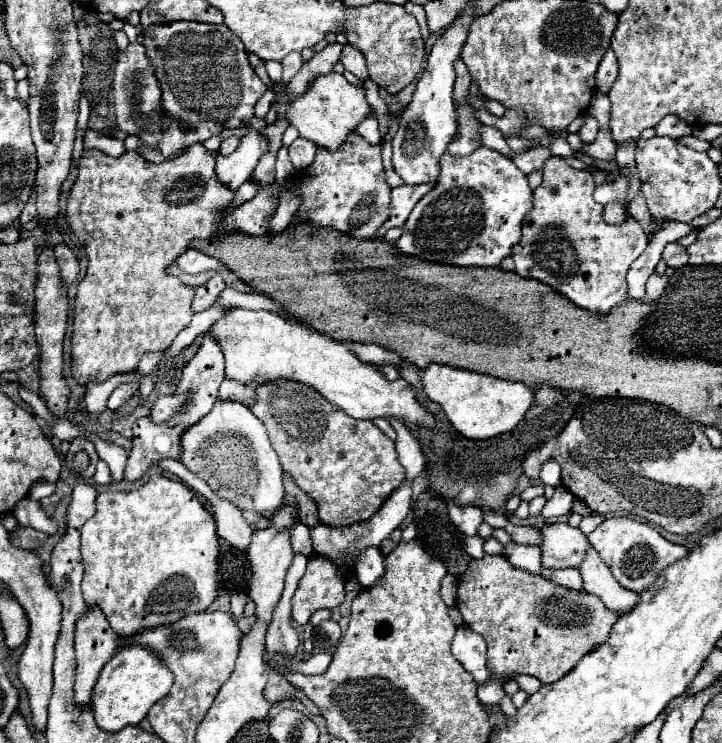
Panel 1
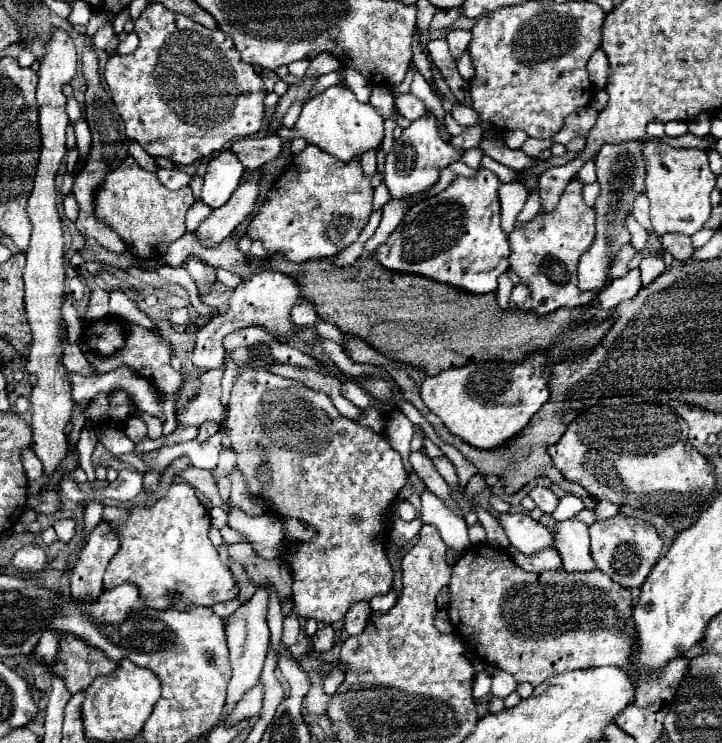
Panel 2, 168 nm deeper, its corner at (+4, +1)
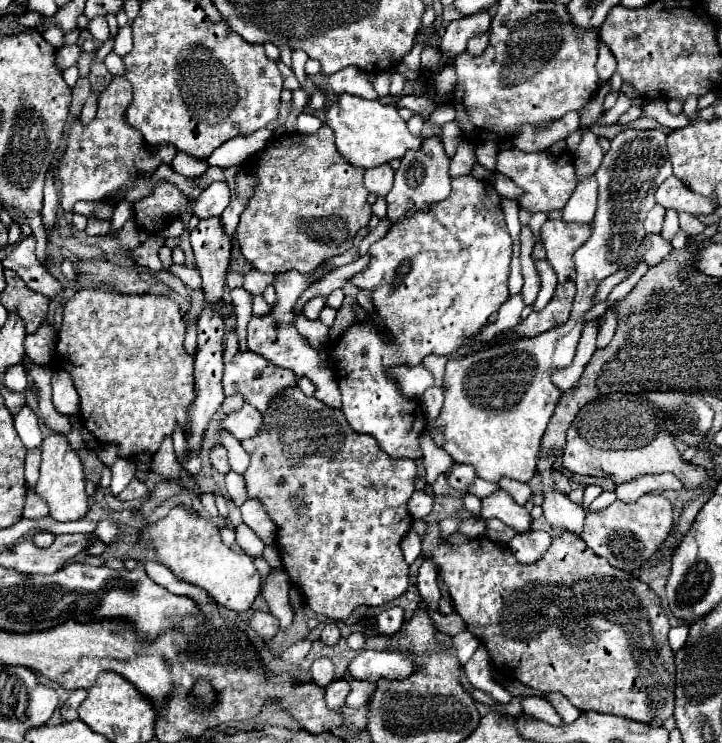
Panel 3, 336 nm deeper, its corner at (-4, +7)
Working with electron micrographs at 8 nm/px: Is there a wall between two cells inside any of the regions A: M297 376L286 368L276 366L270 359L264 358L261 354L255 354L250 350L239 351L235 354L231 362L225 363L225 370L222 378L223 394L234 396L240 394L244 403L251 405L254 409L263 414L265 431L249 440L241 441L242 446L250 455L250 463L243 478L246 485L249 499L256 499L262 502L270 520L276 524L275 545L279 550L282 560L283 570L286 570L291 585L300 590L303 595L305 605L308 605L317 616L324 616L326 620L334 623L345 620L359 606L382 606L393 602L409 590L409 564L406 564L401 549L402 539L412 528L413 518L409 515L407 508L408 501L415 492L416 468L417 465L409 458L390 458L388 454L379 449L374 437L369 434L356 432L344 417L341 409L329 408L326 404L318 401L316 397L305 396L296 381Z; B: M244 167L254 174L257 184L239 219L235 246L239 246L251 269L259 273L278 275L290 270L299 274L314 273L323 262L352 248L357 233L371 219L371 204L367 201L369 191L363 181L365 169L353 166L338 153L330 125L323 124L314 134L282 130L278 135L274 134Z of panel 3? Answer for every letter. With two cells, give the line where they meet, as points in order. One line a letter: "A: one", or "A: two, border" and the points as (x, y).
A: two, border (296, 385), (276, 396), (268, 406), (268, 410), (263, 414)
B: one

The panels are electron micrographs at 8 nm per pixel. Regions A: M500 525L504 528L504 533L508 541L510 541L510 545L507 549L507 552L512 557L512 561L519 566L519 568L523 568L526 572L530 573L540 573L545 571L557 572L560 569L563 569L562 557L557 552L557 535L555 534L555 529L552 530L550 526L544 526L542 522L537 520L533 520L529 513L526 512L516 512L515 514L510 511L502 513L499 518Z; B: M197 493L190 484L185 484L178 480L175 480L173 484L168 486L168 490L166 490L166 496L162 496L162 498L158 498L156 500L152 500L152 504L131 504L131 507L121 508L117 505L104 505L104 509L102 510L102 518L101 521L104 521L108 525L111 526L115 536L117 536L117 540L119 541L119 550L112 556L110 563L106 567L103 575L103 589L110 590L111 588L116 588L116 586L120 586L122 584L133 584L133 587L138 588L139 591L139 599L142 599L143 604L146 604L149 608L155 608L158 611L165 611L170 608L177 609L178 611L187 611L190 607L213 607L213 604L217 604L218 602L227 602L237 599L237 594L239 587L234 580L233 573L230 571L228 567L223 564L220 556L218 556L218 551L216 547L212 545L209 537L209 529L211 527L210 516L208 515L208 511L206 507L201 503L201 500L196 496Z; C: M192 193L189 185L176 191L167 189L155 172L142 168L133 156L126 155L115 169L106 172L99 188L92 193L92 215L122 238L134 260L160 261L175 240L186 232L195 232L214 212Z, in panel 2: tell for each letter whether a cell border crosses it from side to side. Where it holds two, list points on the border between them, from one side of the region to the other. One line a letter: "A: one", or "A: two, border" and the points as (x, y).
A: two, border (511, 546), (526, 555), (533, 555), (547, 549), (556, 550)
B: one
C: two, border (196, 199), (185, 211), (184, 223), (186, 231)

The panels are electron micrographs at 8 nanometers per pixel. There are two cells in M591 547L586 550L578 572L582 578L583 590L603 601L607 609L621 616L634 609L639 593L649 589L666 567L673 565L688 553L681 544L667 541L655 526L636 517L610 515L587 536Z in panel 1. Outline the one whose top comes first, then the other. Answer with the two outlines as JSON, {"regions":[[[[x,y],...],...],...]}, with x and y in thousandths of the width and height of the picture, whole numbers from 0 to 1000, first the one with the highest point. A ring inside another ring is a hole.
{"regions":[[[[874,694],[839,696],[838,701],[813,721],[813,725],[820,738],[828,743],[832,755],[842,760],[853,782],[866,793],[884,799],[899,793],[922,763],[932,760],[953,744],[953,738],[924,728],[899,703]]],[[[820,735],[812,740],[805,760],[799,764],[806,778],[807,794],[835,809],[841,820],[856,824],[860,829],[878,820],[885,799],[861,790],[830,746]]]]}

